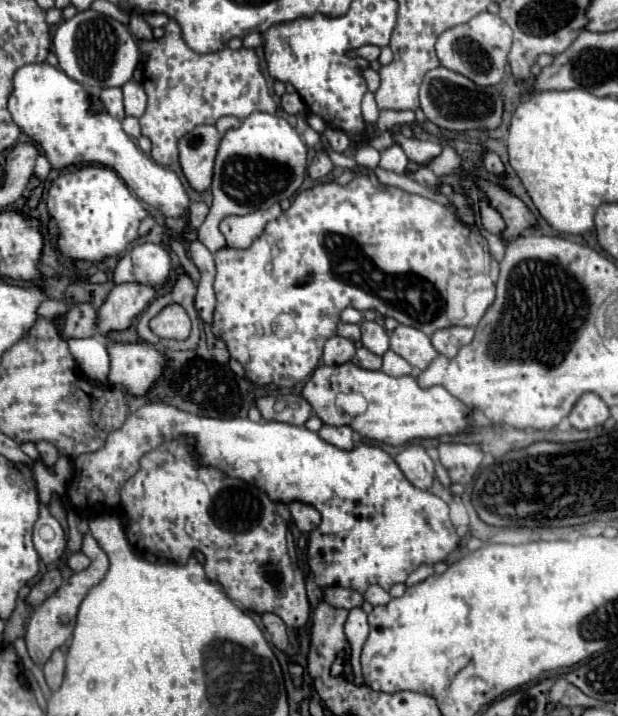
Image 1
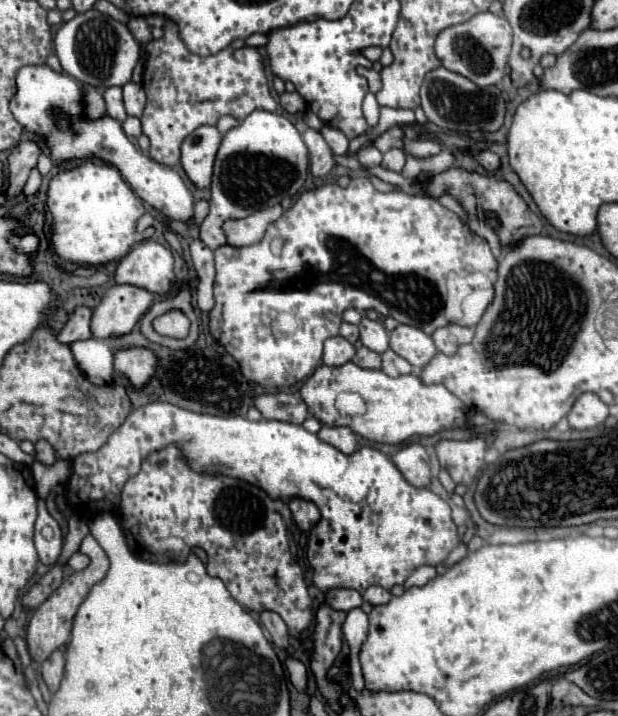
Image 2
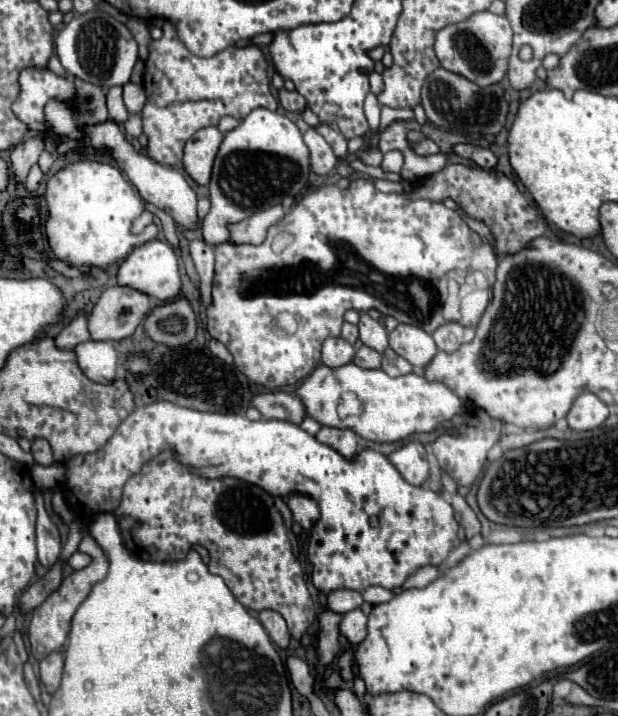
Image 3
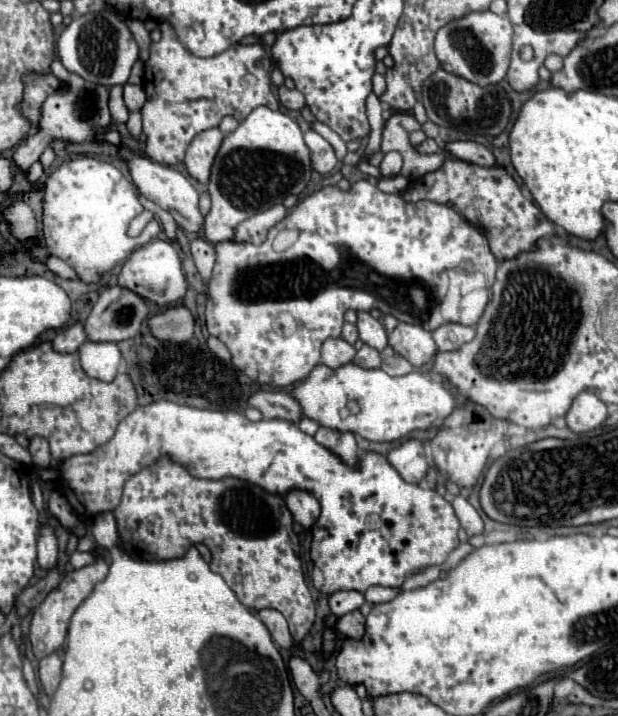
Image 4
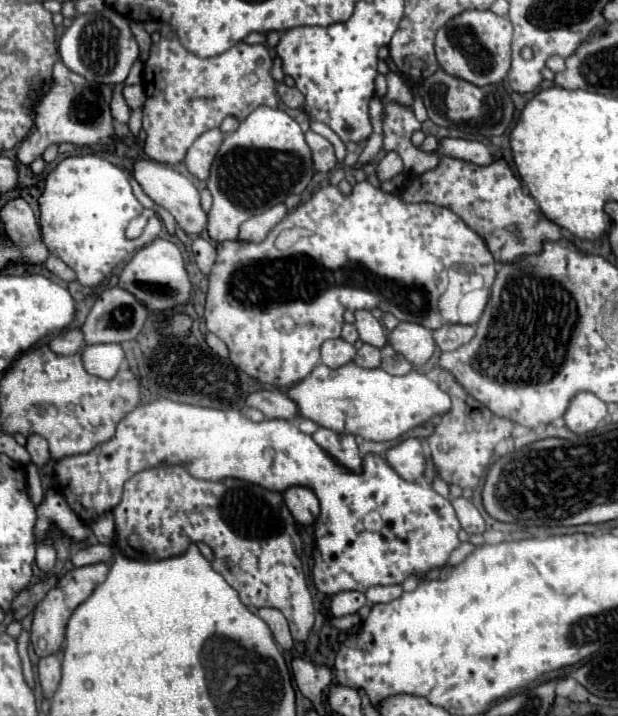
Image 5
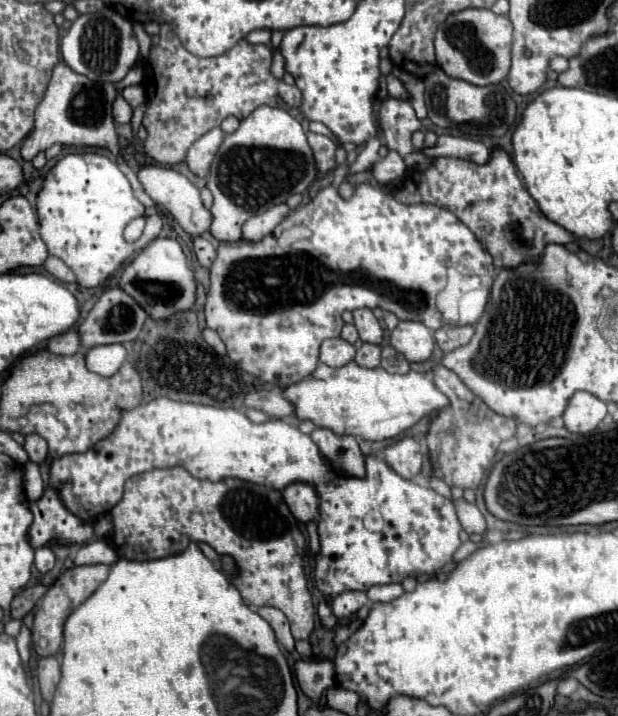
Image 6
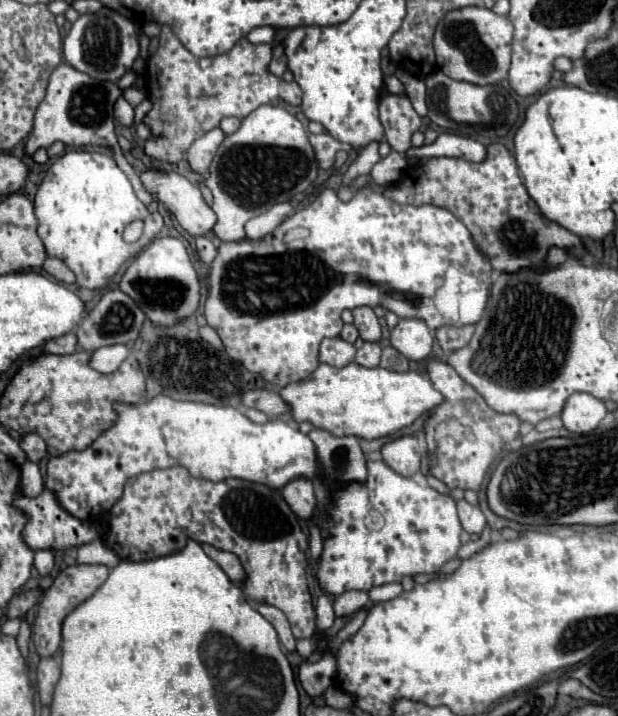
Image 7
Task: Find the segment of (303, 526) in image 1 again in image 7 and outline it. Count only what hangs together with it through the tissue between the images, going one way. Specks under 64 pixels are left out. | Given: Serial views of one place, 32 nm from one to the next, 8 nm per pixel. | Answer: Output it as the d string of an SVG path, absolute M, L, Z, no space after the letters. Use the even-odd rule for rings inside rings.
M294 478L282 488L282 496L296 516L300 516L300 518L312 518L314 516L314 508L316 508L314 480Z

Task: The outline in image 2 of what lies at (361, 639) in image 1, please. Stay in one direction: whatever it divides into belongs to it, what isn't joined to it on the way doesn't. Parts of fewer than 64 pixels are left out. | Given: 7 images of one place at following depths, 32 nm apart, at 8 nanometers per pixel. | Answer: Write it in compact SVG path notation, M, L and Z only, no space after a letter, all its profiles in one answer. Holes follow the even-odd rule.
M354 608L346 614L346 622L342 624L342 634L350 646L350 672L352 672L352 686L354 690L362 692L365 682L361 672L359 661L360 646L368 636L368 616L360 610Z

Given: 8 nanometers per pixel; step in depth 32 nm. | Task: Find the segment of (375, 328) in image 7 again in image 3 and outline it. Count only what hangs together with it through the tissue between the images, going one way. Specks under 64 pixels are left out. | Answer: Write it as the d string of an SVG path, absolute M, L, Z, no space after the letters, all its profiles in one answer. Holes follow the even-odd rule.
M366 312L360 314L360 322L358 322L358 330L360 330L360 340L374 348L376 352L384 352L388 346L388 332L384 328L382 322L370 318Z

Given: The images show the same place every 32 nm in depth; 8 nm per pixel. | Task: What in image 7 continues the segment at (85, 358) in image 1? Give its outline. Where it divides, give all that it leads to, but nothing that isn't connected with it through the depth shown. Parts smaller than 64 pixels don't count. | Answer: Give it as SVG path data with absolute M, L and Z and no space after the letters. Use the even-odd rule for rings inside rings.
M114 344L114 346L106 346L106 348L100 348L96 352L92 352L92 368L96 368L98 372L104 372L104 374L110 374L114 372L128 356L128 348L124 344Z

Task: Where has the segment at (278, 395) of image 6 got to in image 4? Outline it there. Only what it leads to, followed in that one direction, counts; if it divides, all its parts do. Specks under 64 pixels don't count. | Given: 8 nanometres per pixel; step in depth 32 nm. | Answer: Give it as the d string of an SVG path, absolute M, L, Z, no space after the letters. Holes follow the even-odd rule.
M260 390L248 398L248 404L258 408L264 414L264 418L282 418L290 422L298 422L302 418L300 404L288 392L280 392L280 390L262 392Z

